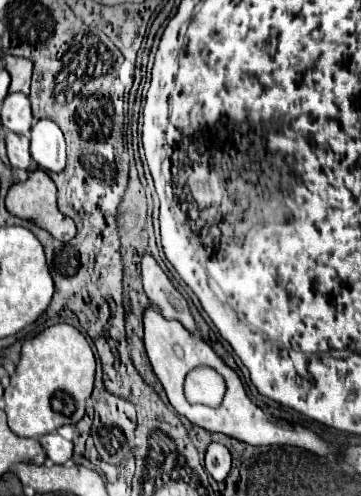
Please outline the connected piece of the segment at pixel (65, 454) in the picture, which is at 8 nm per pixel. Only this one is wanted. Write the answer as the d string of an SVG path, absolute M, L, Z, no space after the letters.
M52 432L52 434L46 434L40 438L40 444L44 446L48 458L54 462L54 464L66 464L70 458L72 458L72 452L74 452L74 444L66 438L62 438L60 434Z

